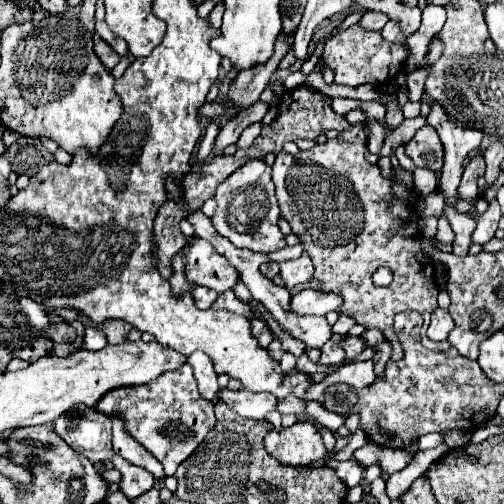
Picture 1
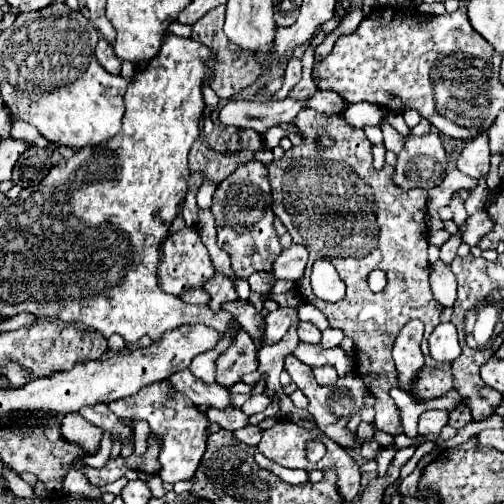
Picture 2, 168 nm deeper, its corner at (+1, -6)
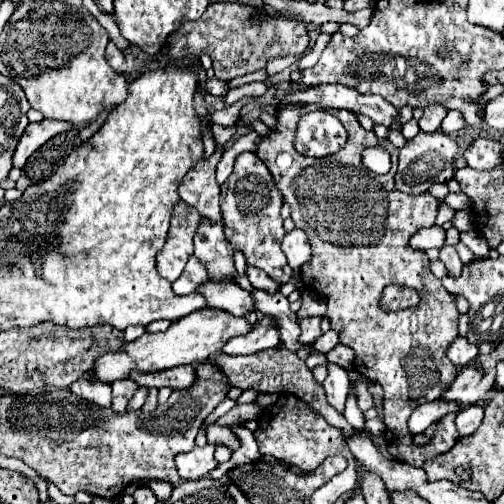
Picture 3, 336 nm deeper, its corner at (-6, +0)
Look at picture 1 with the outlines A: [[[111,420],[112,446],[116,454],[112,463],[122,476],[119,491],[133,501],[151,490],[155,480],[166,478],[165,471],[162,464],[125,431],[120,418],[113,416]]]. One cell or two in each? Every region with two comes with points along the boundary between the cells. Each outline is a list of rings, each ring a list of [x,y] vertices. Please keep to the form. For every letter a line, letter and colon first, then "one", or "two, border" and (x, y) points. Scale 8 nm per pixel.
A: two, border (116, 455), (118, 454), (125, 460), (144, 467), (156, 479)

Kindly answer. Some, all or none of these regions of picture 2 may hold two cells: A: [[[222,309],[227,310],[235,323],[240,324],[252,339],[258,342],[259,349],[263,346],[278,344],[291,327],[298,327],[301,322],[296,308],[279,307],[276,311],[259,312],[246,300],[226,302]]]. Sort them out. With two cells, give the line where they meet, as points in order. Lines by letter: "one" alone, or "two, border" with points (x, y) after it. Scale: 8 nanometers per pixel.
A: two, border (264, 314), (262, 333), (258, 341)

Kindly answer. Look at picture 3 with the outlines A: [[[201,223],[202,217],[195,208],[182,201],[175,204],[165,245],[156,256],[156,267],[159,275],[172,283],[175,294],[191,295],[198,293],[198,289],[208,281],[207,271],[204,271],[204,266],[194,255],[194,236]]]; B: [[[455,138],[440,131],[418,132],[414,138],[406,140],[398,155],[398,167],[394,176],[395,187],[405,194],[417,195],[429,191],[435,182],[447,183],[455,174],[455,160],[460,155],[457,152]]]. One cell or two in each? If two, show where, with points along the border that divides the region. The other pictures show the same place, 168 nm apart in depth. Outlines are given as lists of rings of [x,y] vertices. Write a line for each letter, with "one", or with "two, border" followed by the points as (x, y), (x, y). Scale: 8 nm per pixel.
A: two, border (194, 255), (186, 262), (178, 277), (171, 282)
B: one

